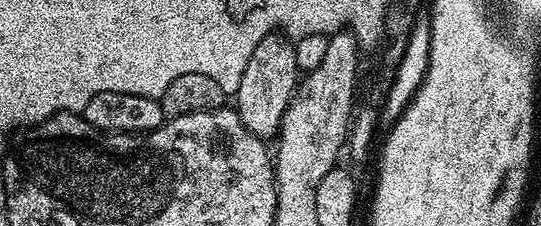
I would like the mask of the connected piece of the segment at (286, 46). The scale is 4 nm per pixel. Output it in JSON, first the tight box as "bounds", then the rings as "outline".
{"bounds":[233,32,301,139],"outline":[[[282,32],[265,36],[265,40],[261,40],[261,44],[253,48],[253,56],[249,56],[249,64],[245,64],[241,84],[233,96],[233,106],[241,124],[245,124],[245,128],[249,128],[249,132],[253,132],[258,138],[274,139],[283,124],[285,112],[296,97],[300,82],[301,71],[297,64],[294,41]]]}

